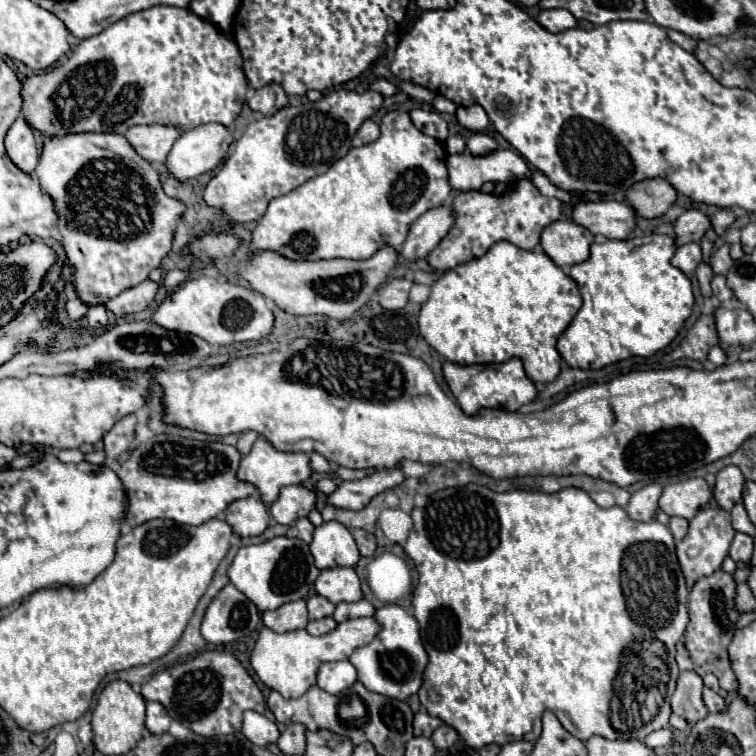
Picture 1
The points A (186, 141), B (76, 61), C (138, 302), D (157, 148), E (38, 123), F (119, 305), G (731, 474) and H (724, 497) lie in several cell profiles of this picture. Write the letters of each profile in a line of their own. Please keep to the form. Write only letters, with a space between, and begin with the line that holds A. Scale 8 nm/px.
A
B E
C F
D
G H

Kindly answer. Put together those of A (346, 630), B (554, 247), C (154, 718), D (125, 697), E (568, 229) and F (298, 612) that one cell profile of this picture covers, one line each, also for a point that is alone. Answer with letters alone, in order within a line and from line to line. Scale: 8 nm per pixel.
A
B E
C
D
F

